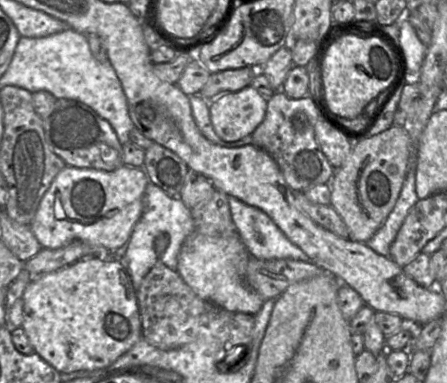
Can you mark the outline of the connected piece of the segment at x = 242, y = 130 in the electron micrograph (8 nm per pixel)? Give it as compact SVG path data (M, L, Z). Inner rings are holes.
M250 85L208 102L213 129L228 142L251 135L263 121L267 109L267 98Z

